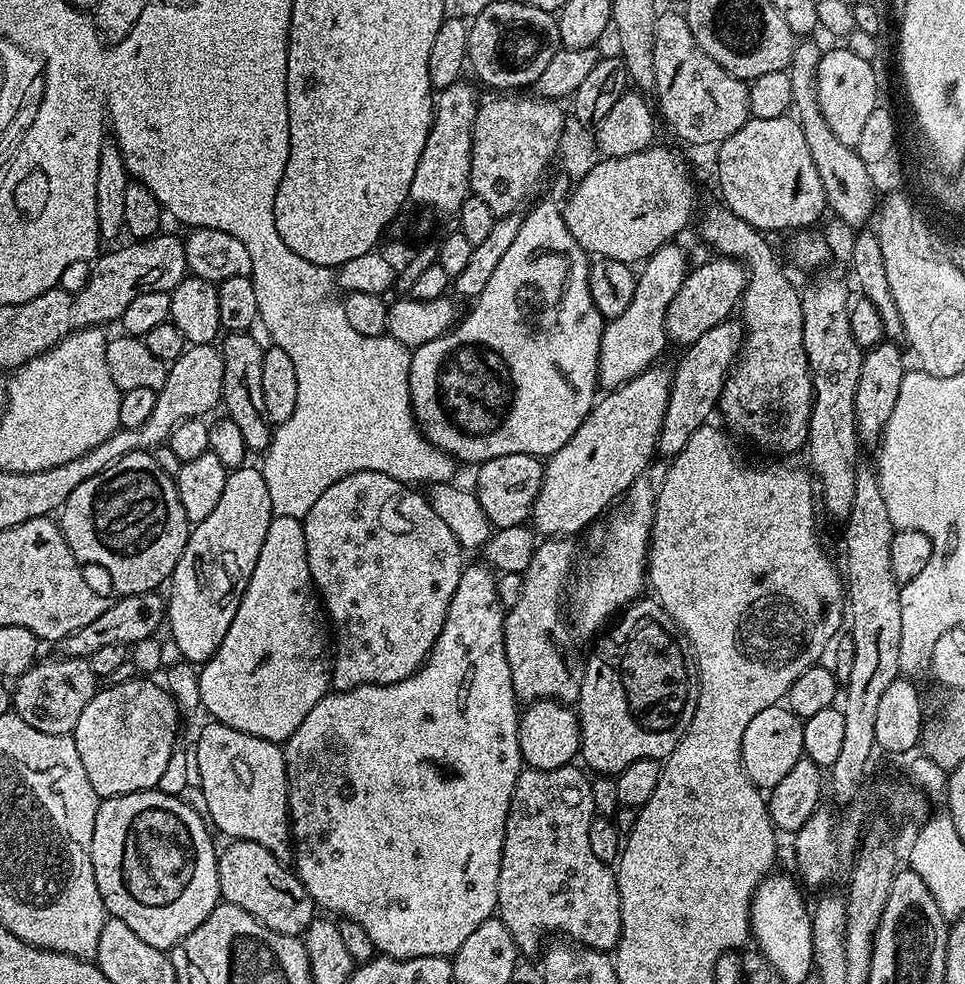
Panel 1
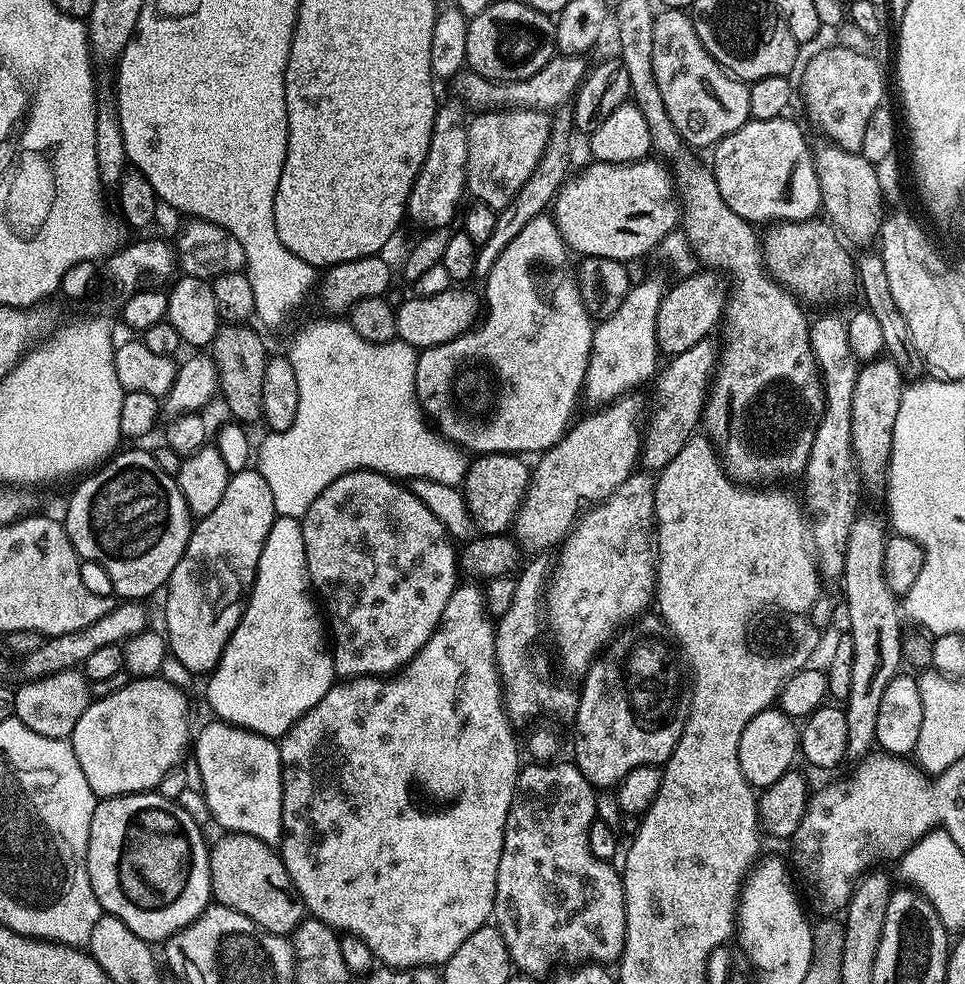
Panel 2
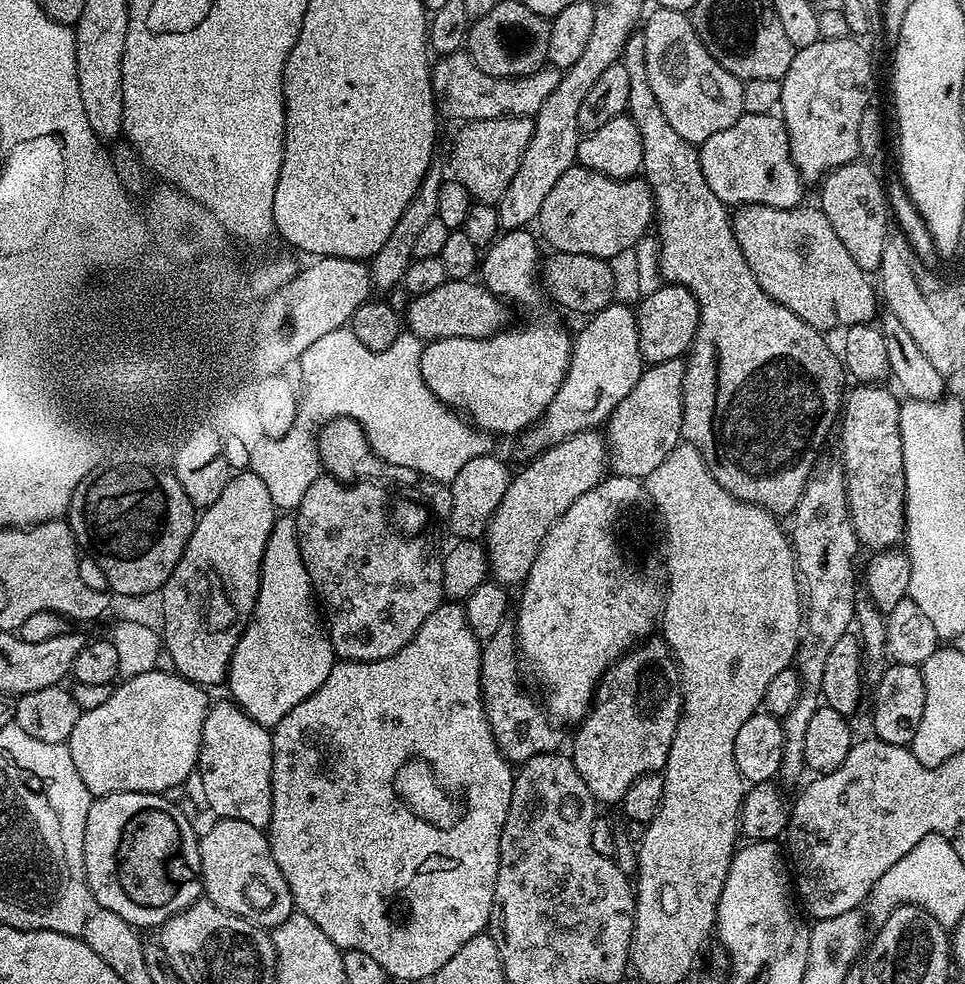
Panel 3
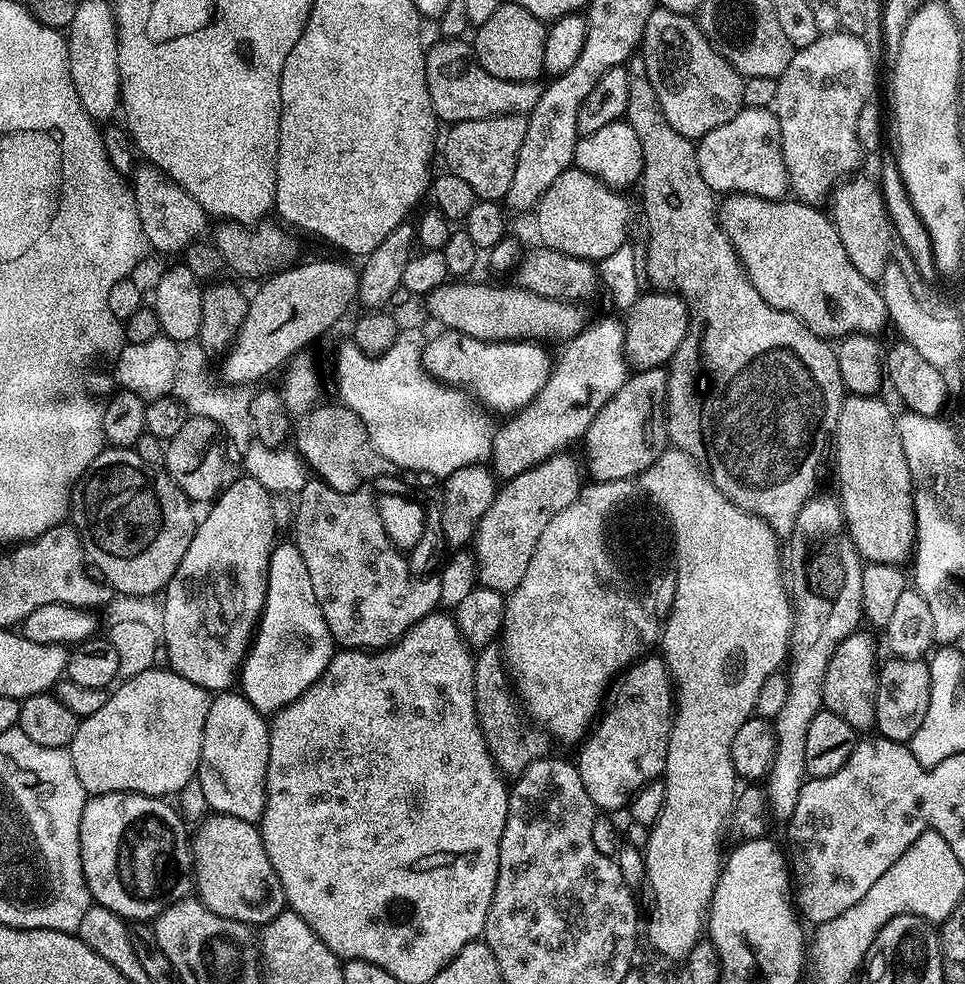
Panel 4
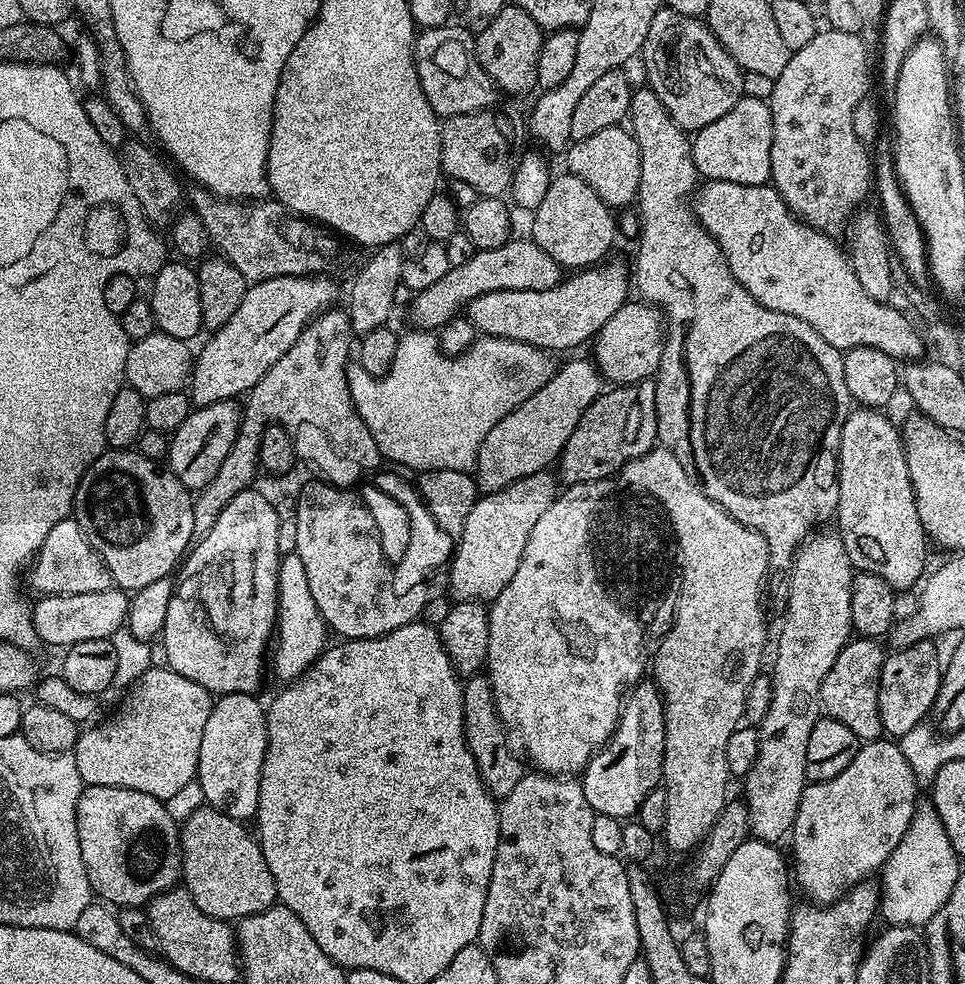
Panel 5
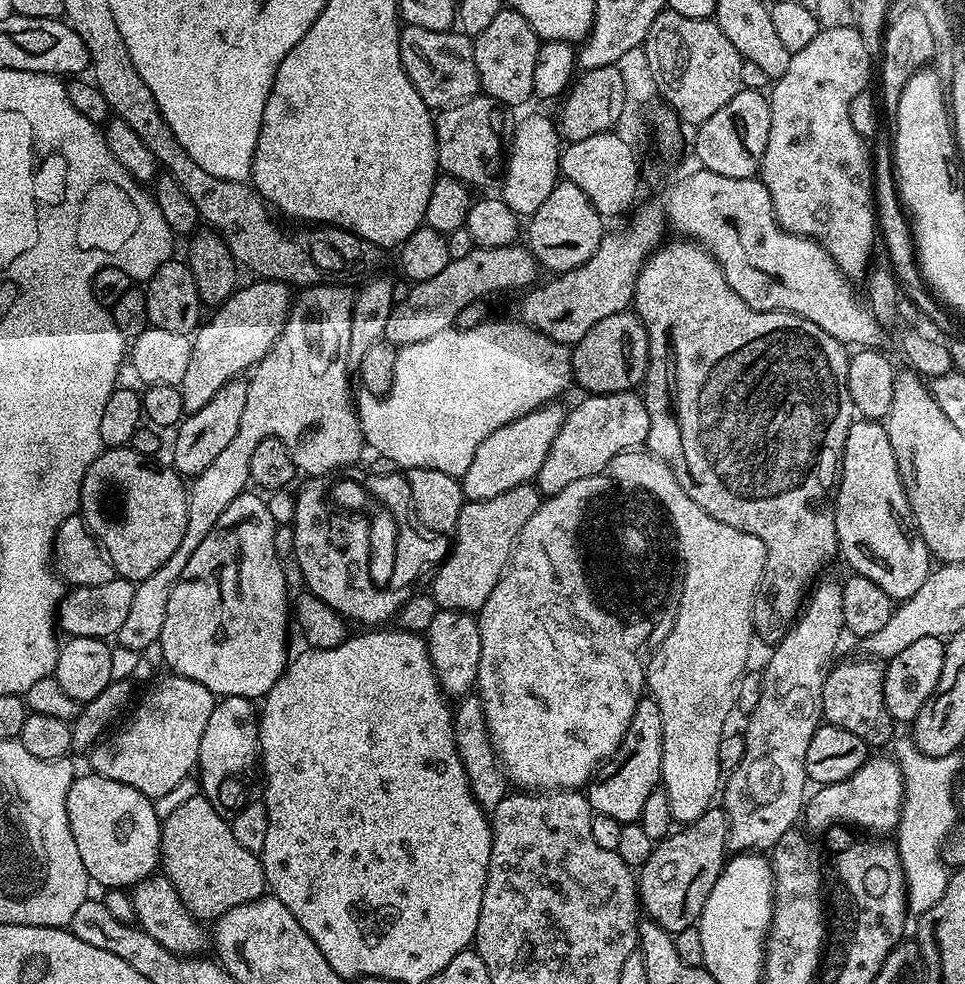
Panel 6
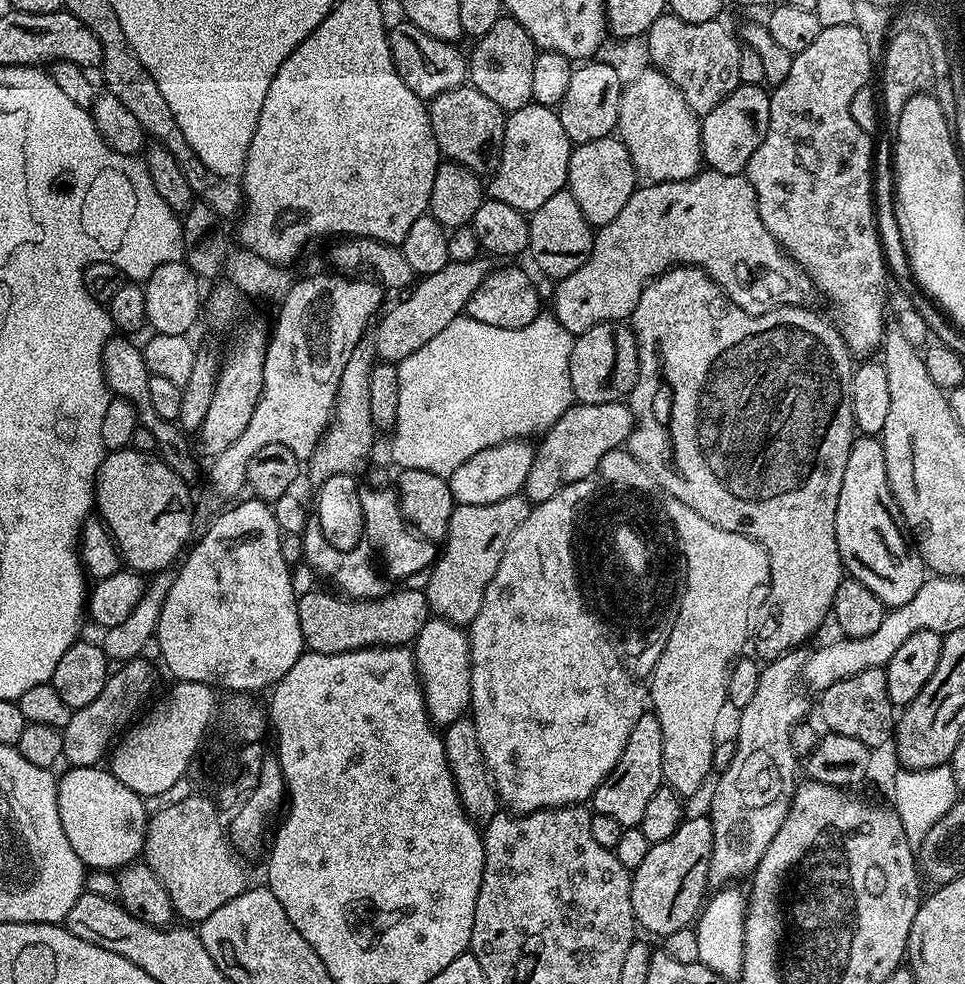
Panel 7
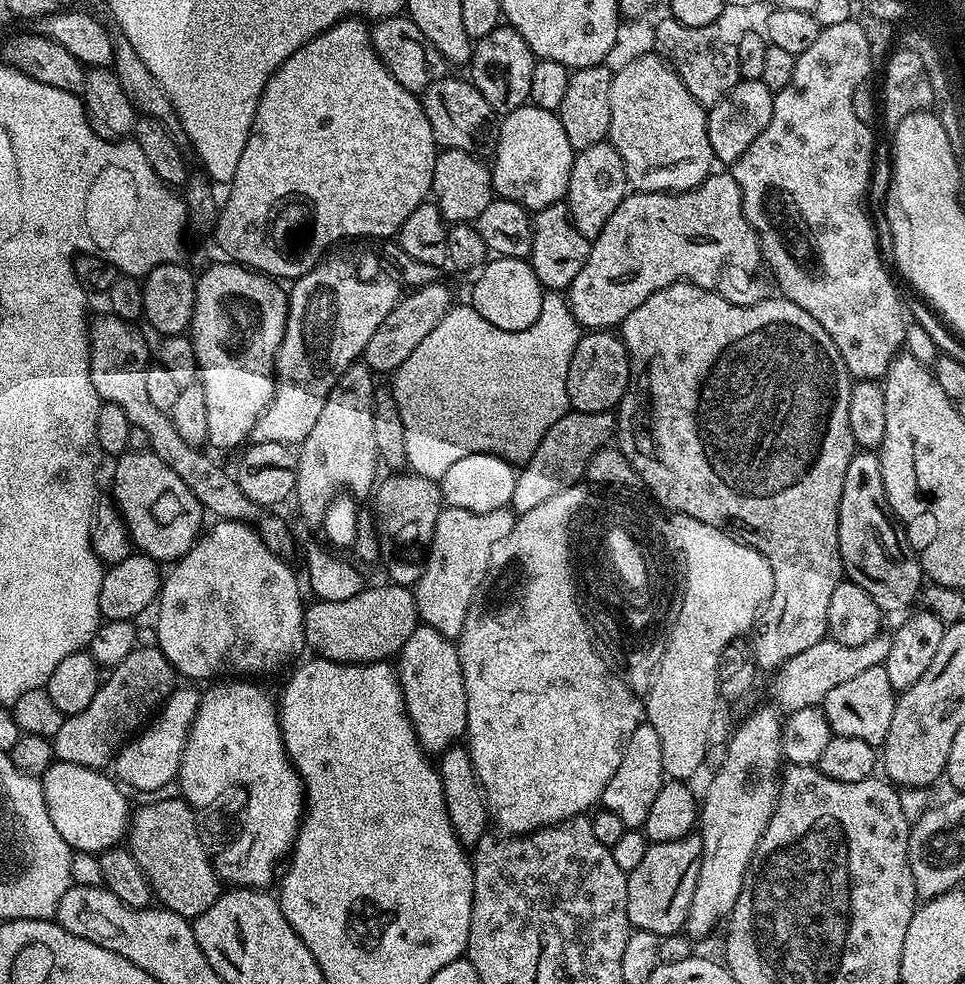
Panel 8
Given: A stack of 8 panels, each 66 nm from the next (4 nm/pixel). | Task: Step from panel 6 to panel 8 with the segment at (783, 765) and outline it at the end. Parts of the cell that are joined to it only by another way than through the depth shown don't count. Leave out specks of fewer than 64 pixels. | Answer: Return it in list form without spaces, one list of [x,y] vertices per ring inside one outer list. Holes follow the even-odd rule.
[[[775,707],[772,708],[756,708],[740,725],[736,728],[736,733],[732,737],[726,740],[728,745],[728,753],[726,754],[726,762],[722,762],[722,766],[717,772],[711,773],[710,779],[712,781],[708,784],[708,789],[705,790],[704,796],[702,792],[702,803],[698,808],[698,835],[702,842],[702,862],[700,863],[700,869],[698,870],[698,886],[694,886],[694,899],[690,901],[690,914],[686,918],[684,928],[686,932],[689,932],[692,936],[708,936],[716,928],[716,923],[723,921],[725,918],[732,915],[732,907],[734,902],[738,902],[738,894],[742,890],[742,882],[744,876],[748,873],[748,867],[752,861],[752,855],[754,850],[758,846],[758,842],[762,838],[762,834],[766,830],[766,826],[770,822],[772,817],[772,811],[776,805],[776,795],[780,792],[780,781],[782,779],[782,767],[780,768],[780,742],[782,742],[781,725],[782,716]]]

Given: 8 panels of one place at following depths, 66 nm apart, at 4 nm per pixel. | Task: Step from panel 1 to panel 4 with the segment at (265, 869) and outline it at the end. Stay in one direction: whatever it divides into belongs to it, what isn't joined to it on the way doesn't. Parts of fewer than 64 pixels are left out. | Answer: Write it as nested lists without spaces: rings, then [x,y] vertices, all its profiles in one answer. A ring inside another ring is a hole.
[[[212,814],[201,820],[196,829],[197,832],[191,837],[194,892],[211,912],[249,926],[263,926],[269,924],[277,914],[285,911],[286,901],[282,882],[278,874],[274,874],[274,866],[270,866],[270,854],[266,854],[260,829],[253,821]]]

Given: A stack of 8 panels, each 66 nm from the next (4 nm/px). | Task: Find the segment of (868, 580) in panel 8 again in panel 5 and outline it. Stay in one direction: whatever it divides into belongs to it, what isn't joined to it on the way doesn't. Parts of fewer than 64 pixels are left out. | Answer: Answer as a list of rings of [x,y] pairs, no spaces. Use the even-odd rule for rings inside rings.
[[[856,406],[849,411],[842,426],[838,461],[838,506],[834,524],[846,546],[846,554],[853,569],[878,574],[878,578],[882,578],[893,590],[912,587],[915,589],[925,575],[926,537],[922,522],[918,518],[918,506],[910,482],[910,470],[906,466],[901,429],[897,425],[895,428],[884,415],[883,411],[874,408]]]

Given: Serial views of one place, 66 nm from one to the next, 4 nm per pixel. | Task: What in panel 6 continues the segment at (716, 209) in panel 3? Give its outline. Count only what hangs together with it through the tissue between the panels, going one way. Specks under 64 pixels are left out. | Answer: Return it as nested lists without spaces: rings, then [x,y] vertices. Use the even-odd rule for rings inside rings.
[[[687,238],[672,239],[676,240],[670,241],[671,239],[669,239],[667,242],[661,243],[660,247],[652,253],[650,259],[644,263],[644,268],[638,274],[636,294],[634,297],[634,311],[636,315],[643,320],[644,325],[648,327],[648,334],[656,334],[658,330],[666,330],[666,400],[668,400],[668,414],[670,414],[670,418],[672,418],[672,422],[674,422],[674,426],[676,426],[676,430],[678,430],[680,450],[682,450],[682,458],[684,458],[684,466],[686,466],[688,478],[696,483],[696,488],[691,492],[691,497],[695,497],[698,506],[702,506],[702,508],[706,510],[706,514],[710,514],[712,518],[718,518],[718,522],[726,522],[726,526],[734,526],[734,530],[742,530],[746,534],[754,534],[754,538],[758,538],[766,550],[766,562],[764,566],[766,569],[766,584],[772,587],[772,608],[764,608],[761,612],[759,609],[759,611],[755,613],[754,632],[757,637],[769,636],[769,641],[775,642],[787,632],[789,624],[796,619],[806,599],[806,593],[813,587],[814,581],[817,579],[816,571],[818,571],[832,555],[835,557],[838,552],[836,542],[836,490],[840,478],[840,455],[844,453],[846,434],[850,430],[854,419],[854,409],[852,399],[850,398],[850,390],[848,389],[848,362],[850,352],[845,345],[839,344],[834,338],[830,338],[830,334],[826,334],[826,330],[814,326],[814,322],[804,320],[800,316],[795,316],[792,312],[759,312],[750,306],[746,306],[746,302],[742,302],[742,298],[738,298],[738,294],[734,294],[730,282],[726,282],[726,274],[720,269],[720,263],[711,256],[703,244],[697,244]]]

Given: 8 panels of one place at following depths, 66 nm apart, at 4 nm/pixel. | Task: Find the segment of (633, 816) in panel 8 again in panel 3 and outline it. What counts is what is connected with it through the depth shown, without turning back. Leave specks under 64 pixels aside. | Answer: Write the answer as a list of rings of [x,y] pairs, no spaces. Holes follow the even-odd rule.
[[[649,638],[637,643],[605,670],[600,685],[596,688],[592,707],[575,729],[576,741],[572,744],[572,752],[570,751],[570,759],[578,774],[582,774],[582,782],[586,782],[590,794],[601,805],[619,805],[626,790],[630,790],[630,786],[634,786],[638,778],[651,772],[663,773],[682,711],[682,688],[679,680],[680,669],[669,655],[667,644],[660,638]]]

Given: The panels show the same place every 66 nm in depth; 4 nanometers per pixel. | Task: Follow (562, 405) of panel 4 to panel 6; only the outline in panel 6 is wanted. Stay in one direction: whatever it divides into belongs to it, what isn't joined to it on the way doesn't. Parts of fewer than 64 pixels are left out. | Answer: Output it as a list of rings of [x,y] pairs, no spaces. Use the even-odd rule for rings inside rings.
[[[549,402],[494,430],[494,434],[474,450],[474,462],[470,462],[464,472],[465,497],[468,500],[494,498],[498,494],[506,494],[506,490],[514,490],[514,486],[535,481],[538,470],[542,470],[542,462],[546,462],[546,456],[554,446],[554,438],[558,438],[558,432],[562,430],[565,415],[565,406],[560,402]]]

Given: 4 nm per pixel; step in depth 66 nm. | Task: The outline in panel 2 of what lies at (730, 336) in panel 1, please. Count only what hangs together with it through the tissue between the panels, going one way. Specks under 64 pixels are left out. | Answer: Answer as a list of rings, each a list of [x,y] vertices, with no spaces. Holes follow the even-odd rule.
[[[711,339],[703,340],[690,346],[690,350],[671,357],[667,361],[668,365],[665,368],[663,365],[655,377],[656,409],[649,414],[648,425],[643,425],[638,459],[649,473],[656,474],[665,468],[670,458],[674,458],[674,454],[678,454],[678,450],[686,446],[686,442],[701,423],[710,377],[713,375],[714,363],[718,358],[717,349],[714,344],[712,348],[712,343]]]

